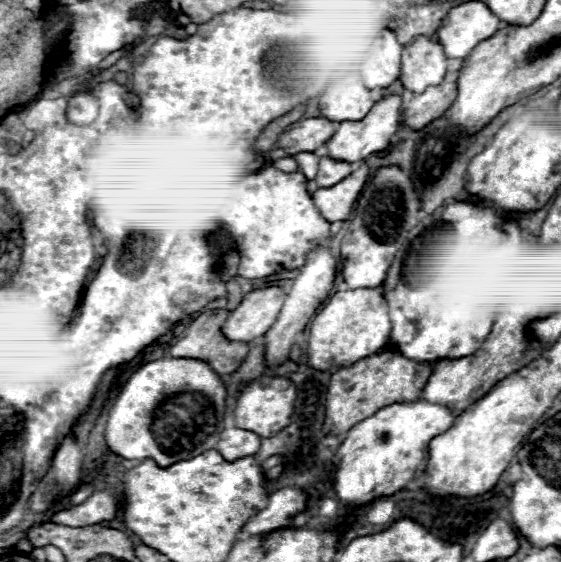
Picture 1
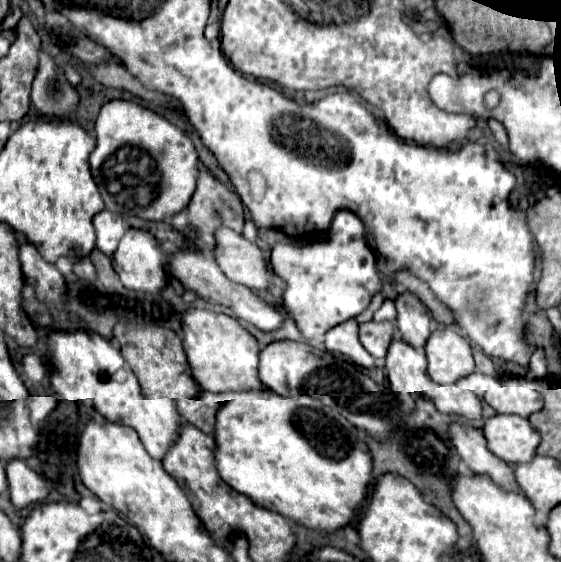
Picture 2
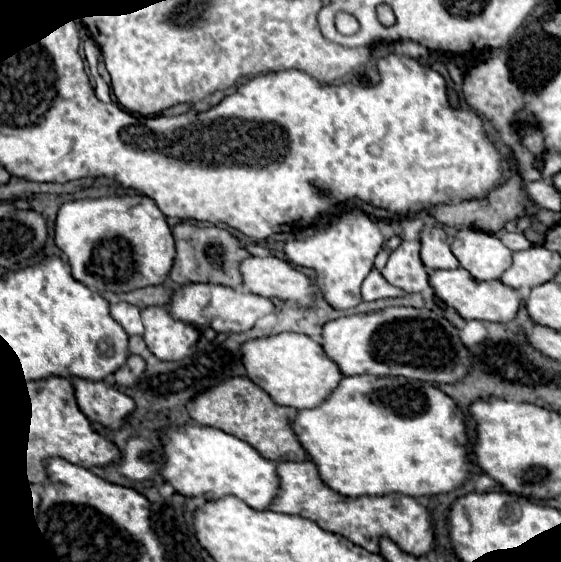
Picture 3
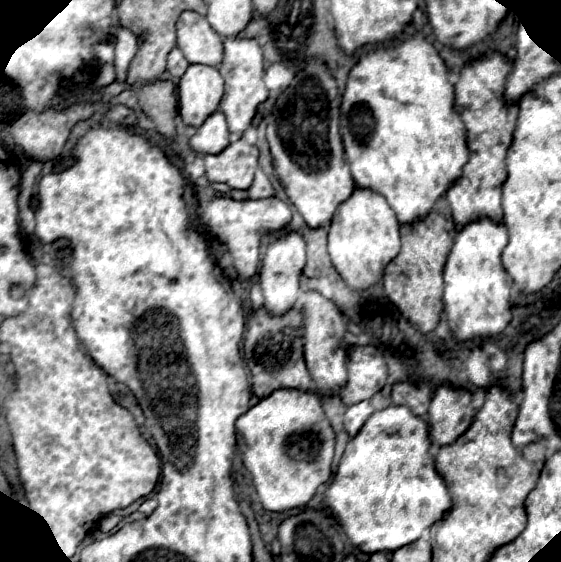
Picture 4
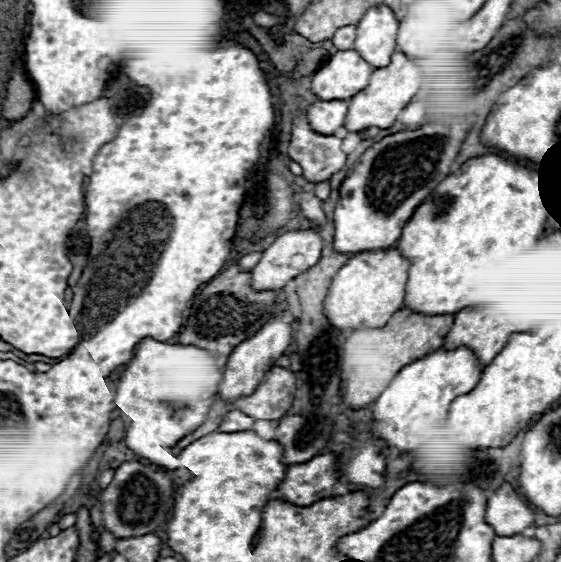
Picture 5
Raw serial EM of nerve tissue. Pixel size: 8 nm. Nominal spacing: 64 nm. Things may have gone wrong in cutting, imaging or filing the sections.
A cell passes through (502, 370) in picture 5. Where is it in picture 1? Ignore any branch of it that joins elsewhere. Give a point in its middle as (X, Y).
(470, 459)

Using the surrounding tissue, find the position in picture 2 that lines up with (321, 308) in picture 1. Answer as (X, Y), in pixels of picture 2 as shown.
(237, 320)

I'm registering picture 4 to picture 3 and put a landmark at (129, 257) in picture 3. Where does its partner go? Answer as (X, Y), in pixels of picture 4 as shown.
(298, 433)

